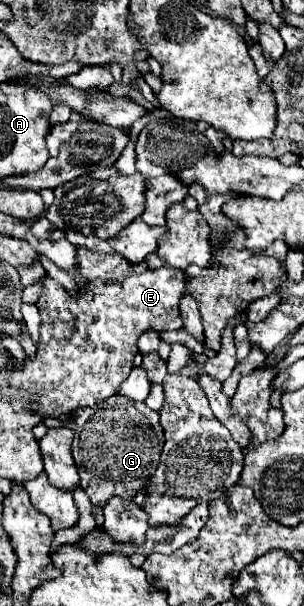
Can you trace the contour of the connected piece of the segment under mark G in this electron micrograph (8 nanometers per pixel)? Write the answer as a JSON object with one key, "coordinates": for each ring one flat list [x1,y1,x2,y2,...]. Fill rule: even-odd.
{"coordinates":[[114,394,98,402,98,406,86,406,72,414,70,422,74,424,74,442,72,456,80,474,80,488,88,494,94,508,104,508,112,496,132,500,150,480,156,470,164,446,164,430,160,426,160,414,150,410,146,402,136,402,128,396]]}

